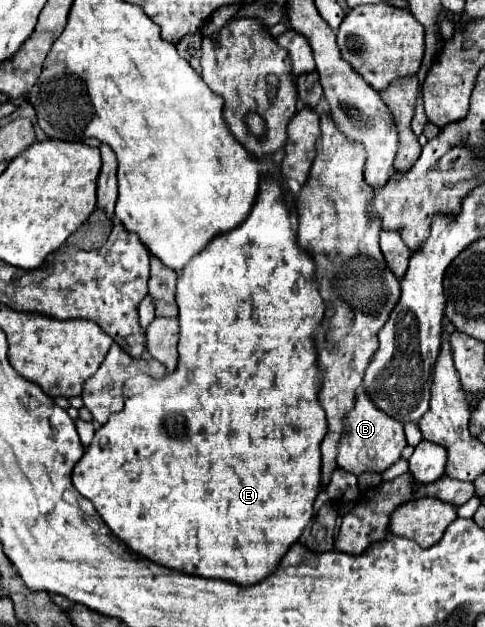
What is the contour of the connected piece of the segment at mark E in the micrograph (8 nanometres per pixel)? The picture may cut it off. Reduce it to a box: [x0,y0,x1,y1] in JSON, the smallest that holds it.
[73,180,327,586]

